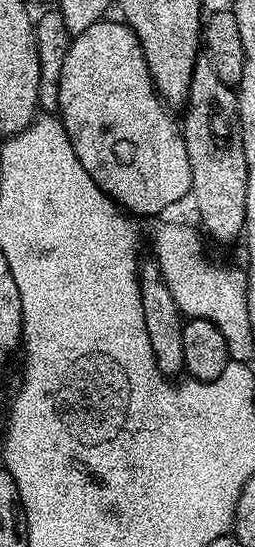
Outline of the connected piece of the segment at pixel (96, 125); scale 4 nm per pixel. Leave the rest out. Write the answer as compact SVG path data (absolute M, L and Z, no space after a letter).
M111 18L99 19L95 24L89 26L84 33L74 37L68 46L68 54L65 56L65 62L61 69L59 84L60 102L57 112L69 134L69 142L73 142L73 150L77 154L81 166L91 175L93 182L97 182L99 189L106 192L120 209L126 210L128 213L136 212L139 216L155 216L158 212L173 207L178 200L188 199L191 190L191 171L189 170L189 154L185 150L180 121L171 117L172 109L164 104L159 93L155 91L155 83L149 74L149 66L145 62L145 54L129 25L119 18L116 18L116 20L111 20Z

